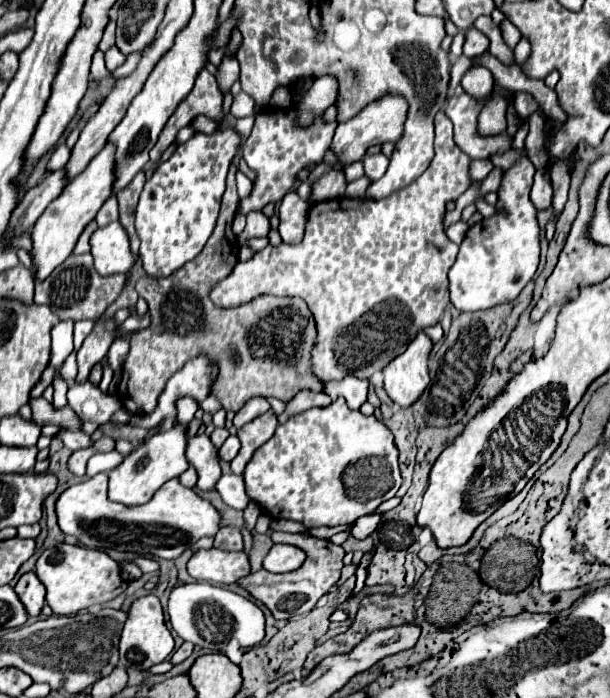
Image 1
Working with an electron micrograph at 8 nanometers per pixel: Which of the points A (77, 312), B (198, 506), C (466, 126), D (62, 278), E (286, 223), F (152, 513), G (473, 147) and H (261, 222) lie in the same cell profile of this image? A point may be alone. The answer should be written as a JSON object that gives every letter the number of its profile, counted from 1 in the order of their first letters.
{"A":1,"B":2,"C":3,"D":1,"E":4,"F":2,"G":3,"H":5}

